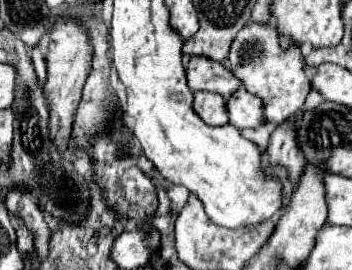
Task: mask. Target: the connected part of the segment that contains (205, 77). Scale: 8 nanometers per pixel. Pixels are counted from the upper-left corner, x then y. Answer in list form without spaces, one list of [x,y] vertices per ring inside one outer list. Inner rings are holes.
[[[190,57],[190,63],[186,65],[186,79],[192,91],[218,93],[224,99],[240,87],[240,81],[224,65],[208,57]]]

